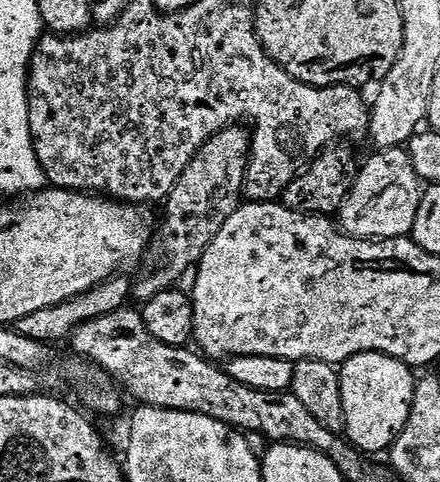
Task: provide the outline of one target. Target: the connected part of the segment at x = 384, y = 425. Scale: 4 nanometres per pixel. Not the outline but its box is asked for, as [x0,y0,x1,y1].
[341,352,415,453]

